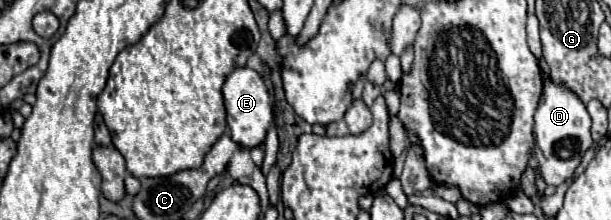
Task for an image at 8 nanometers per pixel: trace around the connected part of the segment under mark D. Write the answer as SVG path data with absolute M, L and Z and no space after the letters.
M546 79L534 121L536 121L534 123L534 139L536 139L538 165L542 169L544 181L548 185L558 187L560 183L564 183L566 179L572 177L582 155L594 143L590 137L590 115L588 115L584 103L570 89Z

